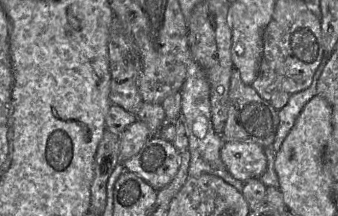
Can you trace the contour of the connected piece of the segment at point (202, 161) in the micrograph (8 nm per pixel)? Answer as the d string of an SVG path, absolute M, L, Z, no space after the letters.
M192 57L188 59L186 79L180 92L181 120L185 125L189 140L190 162L188 177L197 177L202 174L215 175L241 193L244 183L230 174L220 156L224 140L214 131L212 126L209 82L202 67Z

